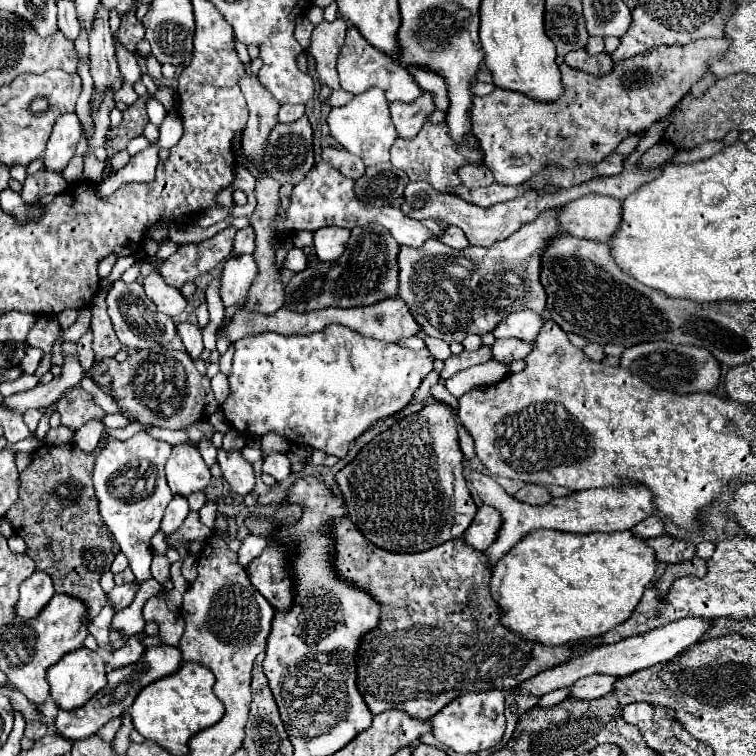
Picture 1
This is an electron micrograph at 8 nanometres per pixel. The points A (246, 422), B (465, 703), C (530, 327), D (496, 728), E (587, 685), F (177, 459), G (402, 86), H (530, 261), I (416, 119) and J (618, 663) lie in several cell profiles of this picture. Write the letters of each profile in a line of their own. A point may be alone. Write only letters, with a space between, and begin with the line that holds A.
A
B D
C
E
F
G
H
I
J

